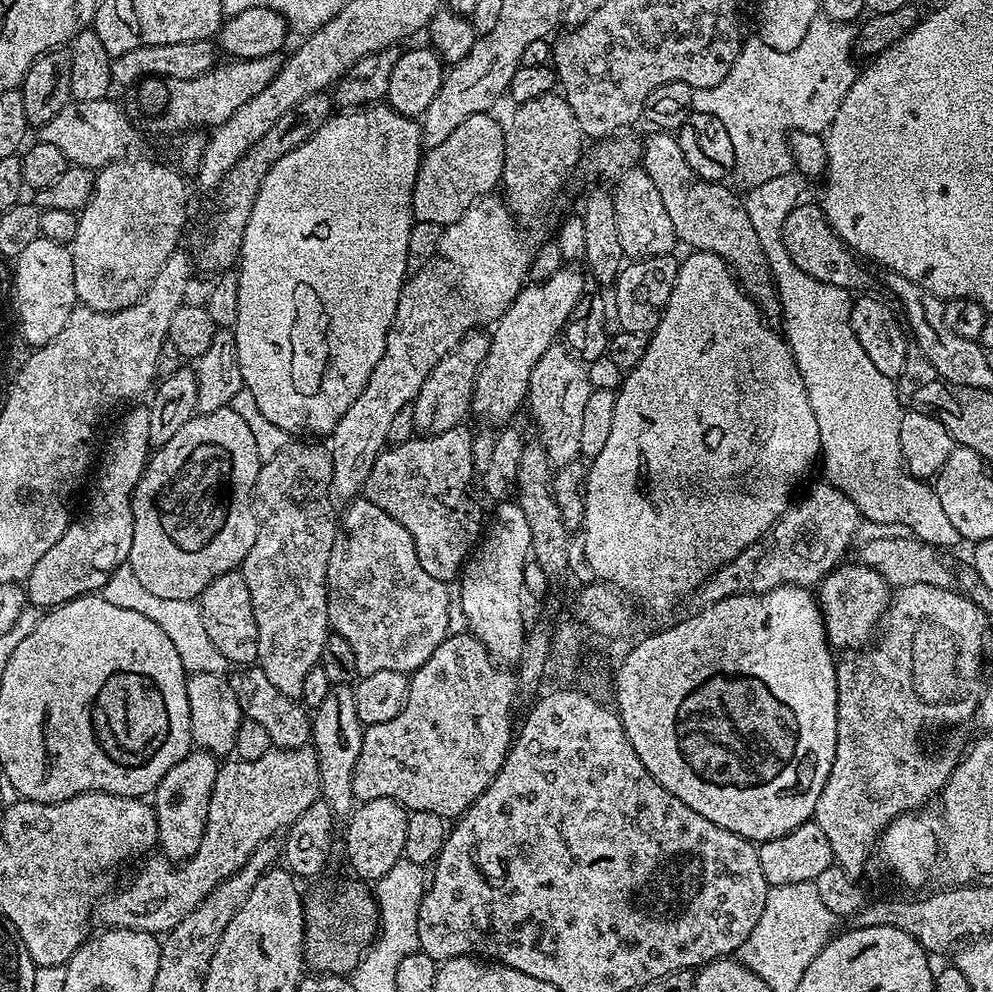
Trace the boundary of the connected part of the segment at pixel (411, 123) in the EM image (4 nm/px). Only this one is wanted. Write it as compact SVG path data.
M384 102L369 104L363 110L344 110L333 115L309 140L302 142L302 146L278 158L258 190L258 198L246 226L236 278L238 318L234 331L238 346L238 366L242 370L245 388L254 394L258 402L258 410L262 410L262 414L266 414L274 426L282 426L282 430L289 434L309 432L312 438L324 438L331 434L334 426L338 426L342 414L350 410L354 398L358 398L366 382L370 382L370 374L374 374L374 366L378 366L378 358L382 358L386 350L386 338L396 317L398 298L409 275L406 245L410 242L410 230L414 223L412 195L421 155L420 126L413 117L398 114Z

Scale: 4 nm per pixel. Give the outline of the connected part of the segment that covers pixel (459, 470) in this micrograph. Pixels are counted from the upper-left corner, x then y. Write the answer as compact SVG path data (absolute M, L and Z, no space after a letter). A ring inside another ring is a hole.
M461 426L442 430L442 434L433 436L417 435L410 442L385 447L370 470L370 478L366 478L362 493L363 499L374 502L378 510L386 510L386 514L390 514L394 522L406 526L410 538L414 538L414 550L418 554L422 570L426 570L430 578L445 582L455 581L459 577L464 563L480 543L482 529L486 524L486 516L484 520L479 502L472 497L472 479L477 479L478 473L472 453L473 433L466 429L467 427Z

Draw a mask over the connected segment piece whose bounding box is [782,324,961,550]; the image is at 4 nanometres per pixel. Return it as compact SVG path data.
M782 324L782 335L787 340L788 348L792 351L792 356L796 360L798 370L802 374L804 385L806 386L806 394L810 398L810 410L814 410L814 418L818 422L822 464L824 460L824 472L828 475L825 477L827 477L830 483L836 488L841 488L858 505L865 521L872 524L905 524L906 526L910 526L914 537L921 544L933 545L940 550L952 548L955 544L959 545L961 538L958 530L954 530L953 524L950 523L950 518L946 518L946 513L942 511L942 502L938 502L938 494L935 487L931 483L918 480L914 476L909 476L905 469L902 450L898 442L902 409L900 407L900 399L896 393L896 385L890 378L886 378L886 374L881 374L879 370L874 370L874 362L870 362L870 358L866 355L866 350L862 350L862 342L858 342L858 338L854 334L854 330L850 324Z

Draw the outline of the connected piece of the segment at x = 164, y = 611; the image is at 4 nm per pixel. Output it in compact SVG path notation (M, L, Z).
M128 563L118 566L118 570L110 574L102 595L106 602L122 606L122 610L134 610L134 614L142 614L142 618L150 618L154 626L159 626L166 633L166 638L174 642L174 650L178 650L178 658L182 658L185 672L224 674L229 671L228 660L222 658L221 652L214 647L214 642L210 642L210 634L206 634L206 622L202 622L200 605L196 600L158 598L158 594L150 594L150 590L146 590L146 586L134 578L134 570L130 570Z

